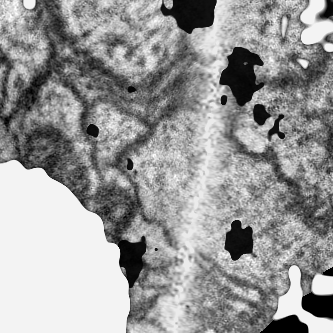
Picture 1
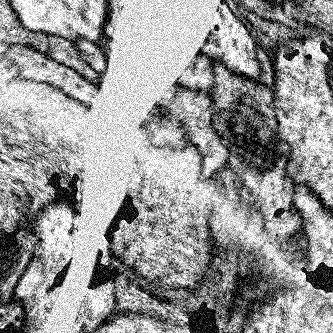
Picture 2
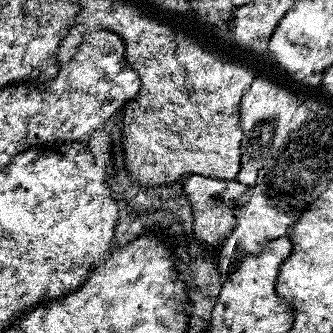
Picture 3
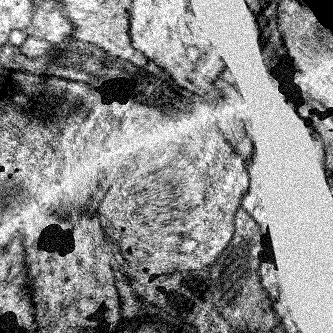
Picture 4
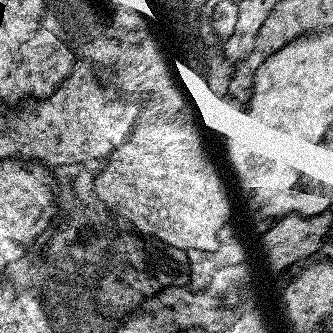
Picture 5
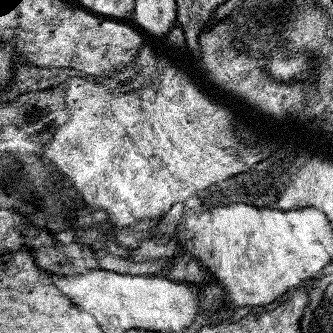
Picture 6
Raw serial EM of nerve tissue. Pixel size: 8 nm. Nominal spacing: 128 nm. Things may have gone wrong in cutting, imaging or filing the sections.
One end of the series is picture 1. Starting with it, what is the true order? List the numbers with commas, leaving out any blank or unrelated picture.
1, 3, 2, 5, 4, 6

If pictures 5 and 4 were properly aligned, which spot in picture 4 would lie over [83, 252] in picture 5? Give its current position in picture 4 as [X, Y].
[212, 289]

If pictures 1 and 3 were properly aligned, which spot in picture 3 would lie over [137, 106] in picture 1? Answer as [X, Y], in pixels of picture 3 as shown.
[191, 191]

